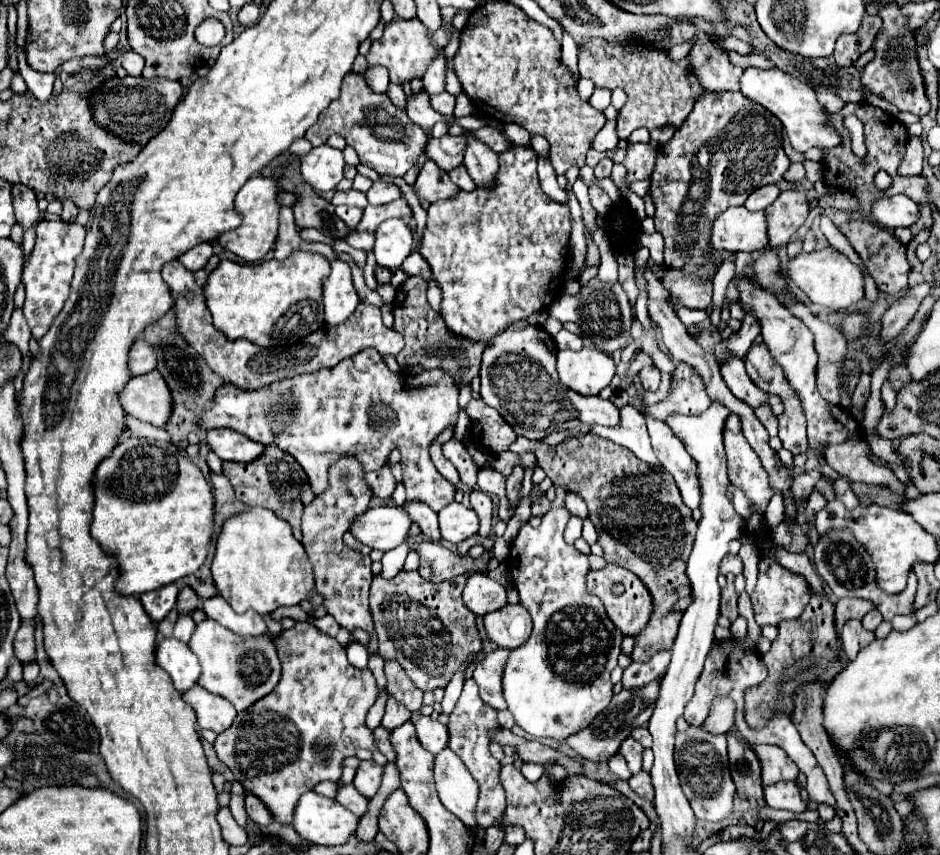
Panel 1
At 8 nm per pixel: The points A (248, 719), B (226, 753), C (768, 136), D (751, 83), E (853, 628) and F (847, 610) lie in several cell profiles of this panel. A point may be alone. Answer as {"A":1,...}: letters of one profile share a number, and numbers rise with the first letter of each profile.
{"A":1,"B":1,"C":2,"D":3,"E":4,"F":5}

